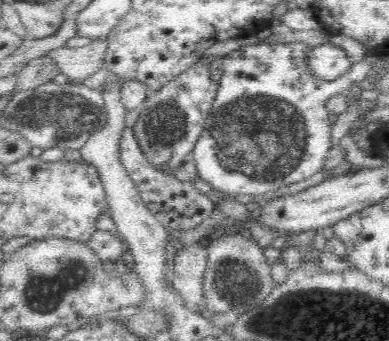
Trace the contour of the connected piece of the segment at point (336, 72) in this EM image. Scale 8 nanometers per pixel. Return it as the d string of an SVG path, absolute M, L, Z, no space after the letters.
M337 40L333 43L318 45L318 47L310 47L304 63L310 67L310 72L316 78L328 81L344 75L353 64Z

